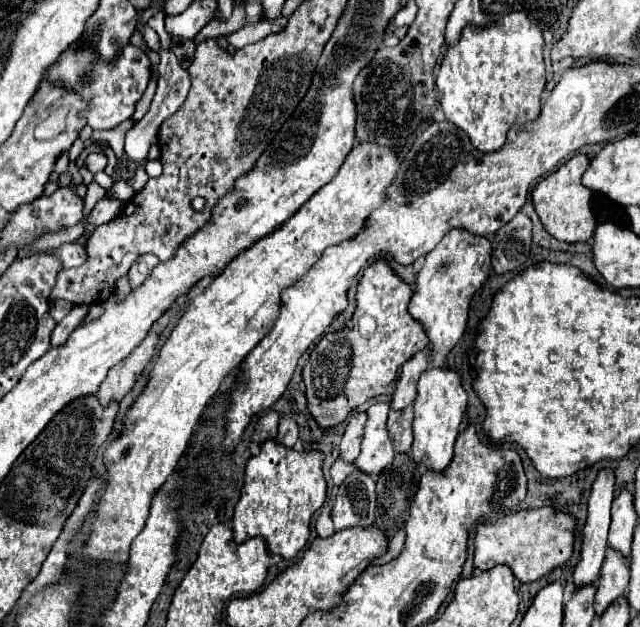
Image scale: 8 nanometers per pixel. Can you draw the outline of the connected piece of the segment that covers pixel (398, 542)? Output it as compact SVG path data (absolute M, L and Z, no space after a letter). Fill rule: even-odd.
M400 529L398 533L393 537L393 539L389 542L387 552L381 556L380 558L375 559L371 564L372 565L384 565L389 563L394 557L397 557L400 554L404 547L404 543L406 540L406 533L404 529Z

